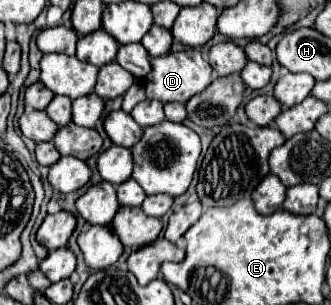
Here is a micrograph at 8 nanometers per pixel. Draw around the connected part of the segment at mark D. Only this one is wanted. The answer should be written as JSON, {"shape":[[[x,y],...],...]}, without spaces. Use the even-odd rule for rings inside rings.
{"shape":[[[187,48],[183,52],[171,52],[165,56],[151,58],[151,72],[145,78],[147,98],[159,102],[181,102],[185,104],[191,96],[203,92],[213,82],[213,68],[207,60],[203,60],[197,48]]]}

